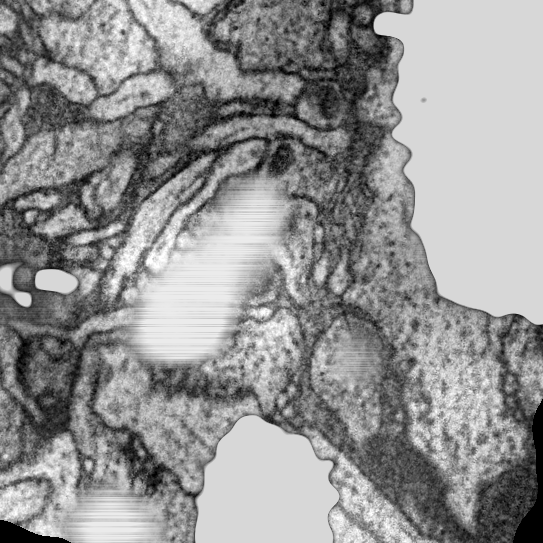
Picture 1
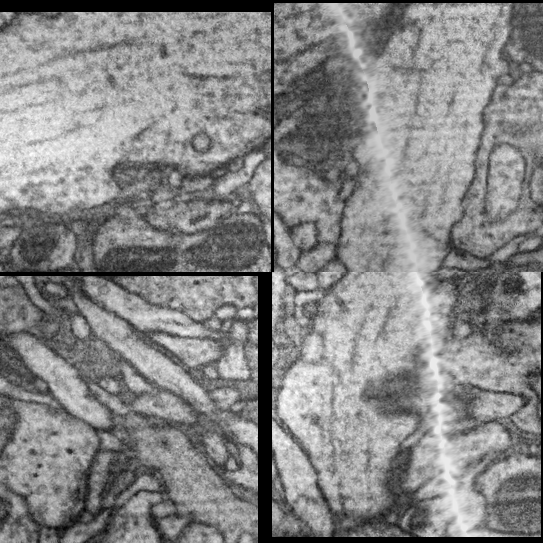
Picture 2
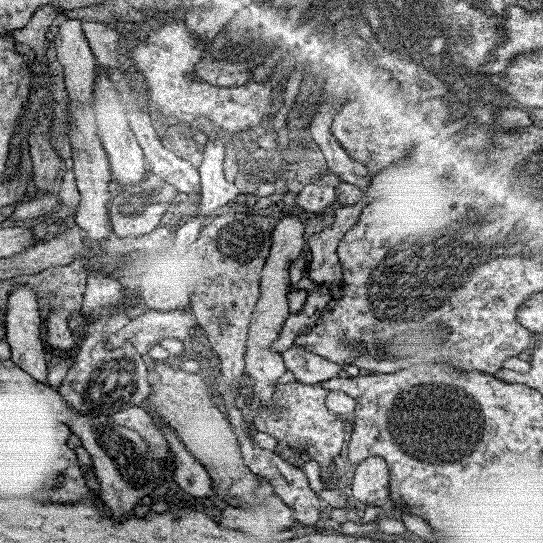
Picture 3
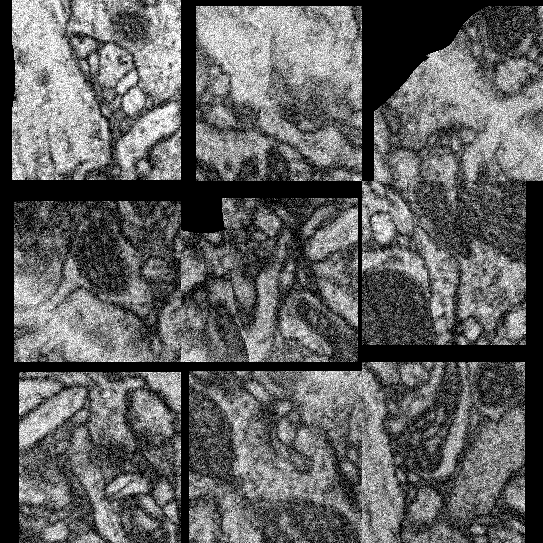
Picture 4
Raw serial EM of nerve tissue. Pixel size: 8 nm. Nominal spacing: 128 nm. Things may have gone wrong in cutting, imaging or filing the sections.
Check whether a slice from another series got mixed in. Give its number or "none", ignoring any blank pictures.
none

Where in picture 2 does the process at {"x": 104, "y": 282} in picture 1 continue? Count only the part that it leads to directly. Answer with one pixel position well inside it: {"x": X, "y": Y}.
{"x": 196, "y": 353}

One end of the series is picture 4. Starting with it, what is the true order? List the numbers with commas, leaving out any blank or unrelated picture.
4, 3, 1, 2

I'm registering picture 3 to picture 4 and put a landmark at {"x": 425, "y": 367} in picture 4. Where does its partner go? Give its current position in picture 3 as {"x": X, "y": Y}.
{"x": 70, "y": 440}

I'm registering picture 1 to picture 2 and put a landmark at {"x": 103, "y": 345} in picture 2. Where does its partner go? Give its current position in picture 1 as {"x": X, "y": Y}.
{"x": 191, "y": 127}

